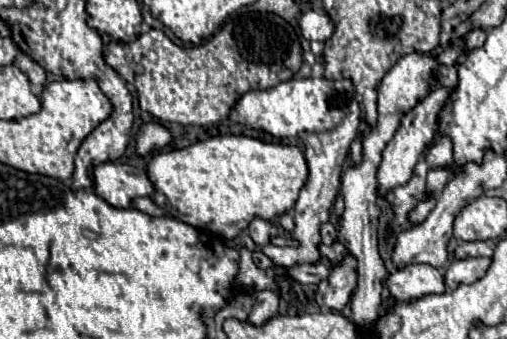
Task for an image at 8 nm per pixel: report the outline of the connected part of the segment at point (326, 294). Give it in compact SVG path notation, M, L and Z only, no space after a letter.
M347 256L343 262L333 264L329 278L319 284L315 302L319 308L331 308L331 310L343 310L349 300L351 292L357 286L357 264L353 256Z

